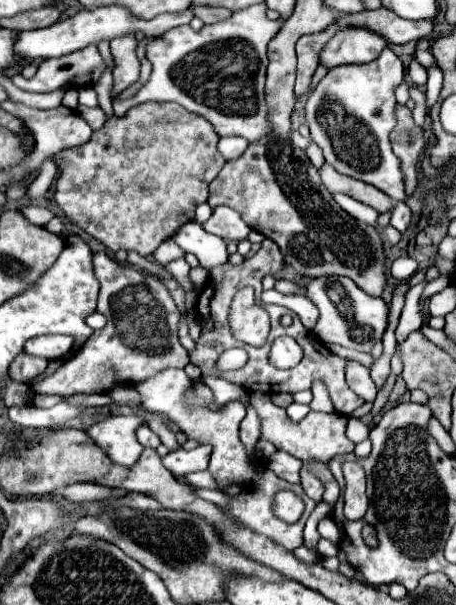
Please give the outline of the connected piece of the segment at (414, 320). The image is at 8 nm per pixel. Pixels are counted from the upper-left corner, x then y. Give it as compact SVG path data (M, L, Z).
M421 282L417 286L411 286L411 290L405 296L405 308L401 312L397 330L395 330L397 346L415 330L421 328L423 324L423 316L421 316L421 308L419 308L419 300L421 300L421 292L425 288L427 282Z

